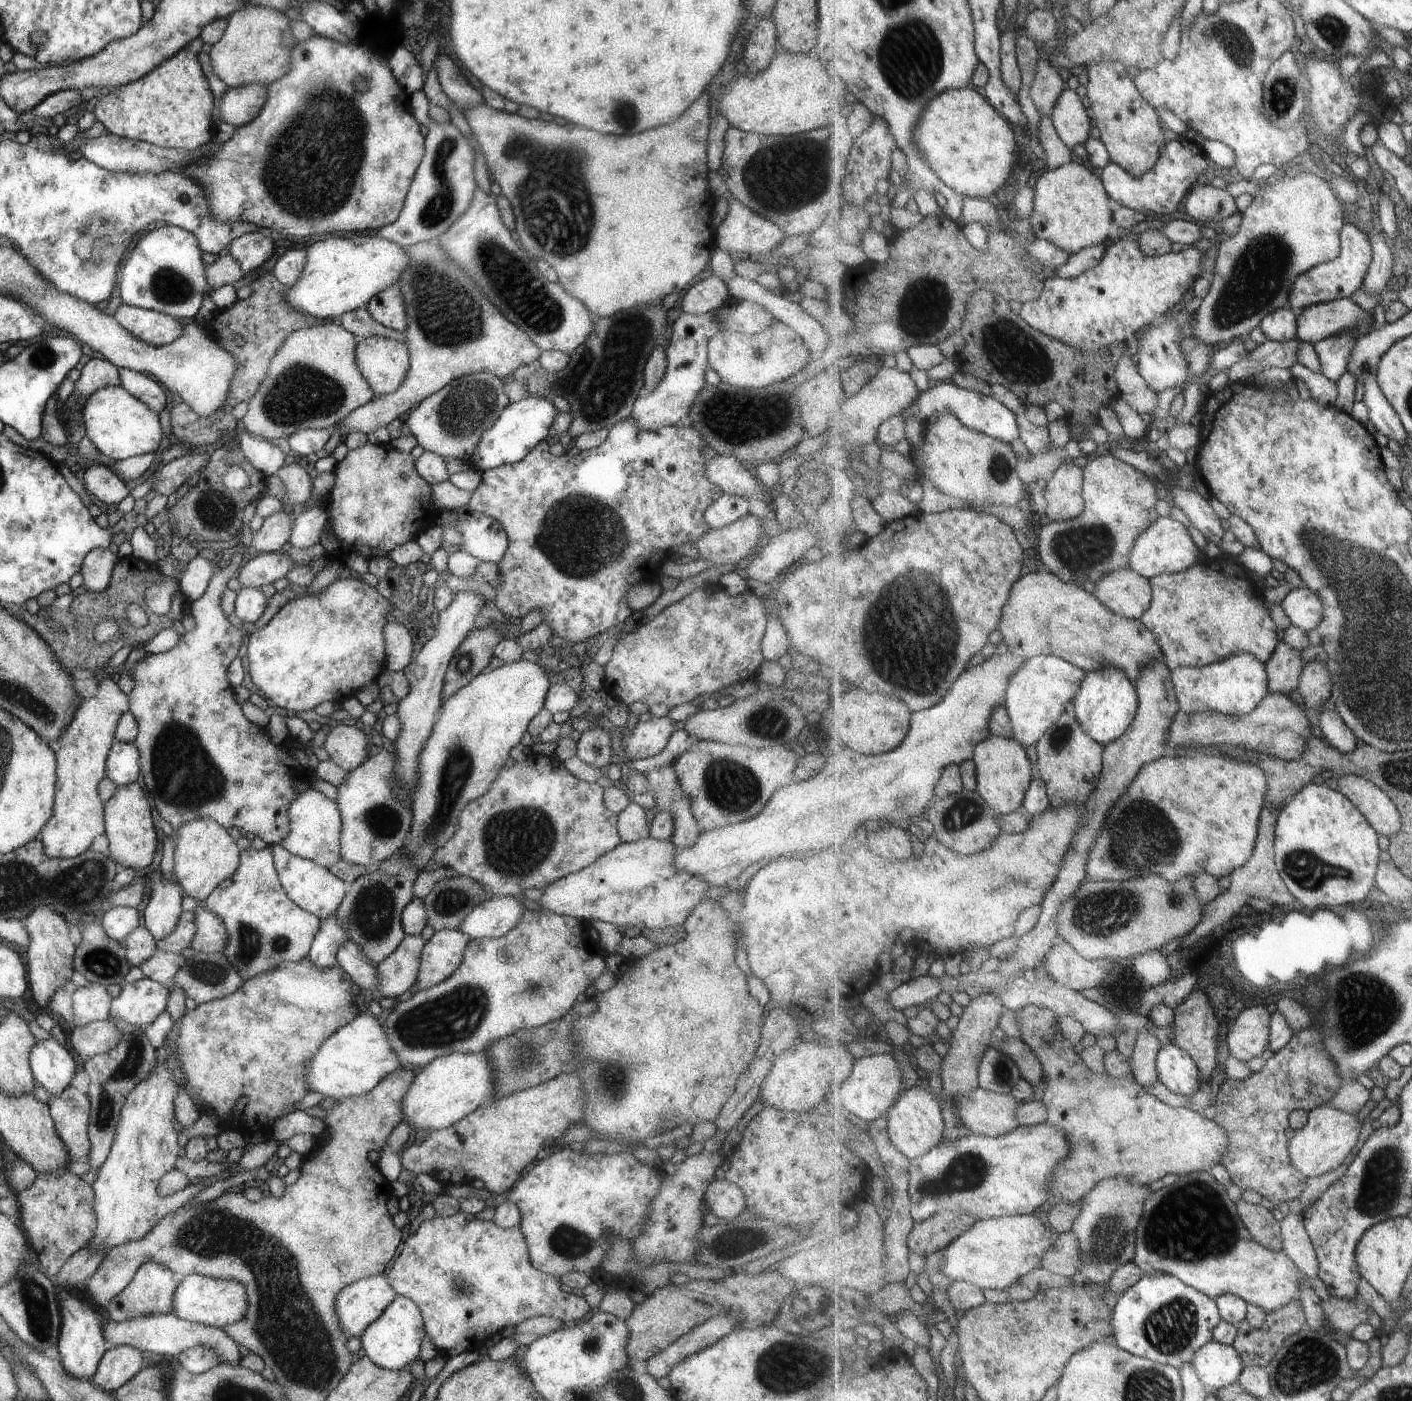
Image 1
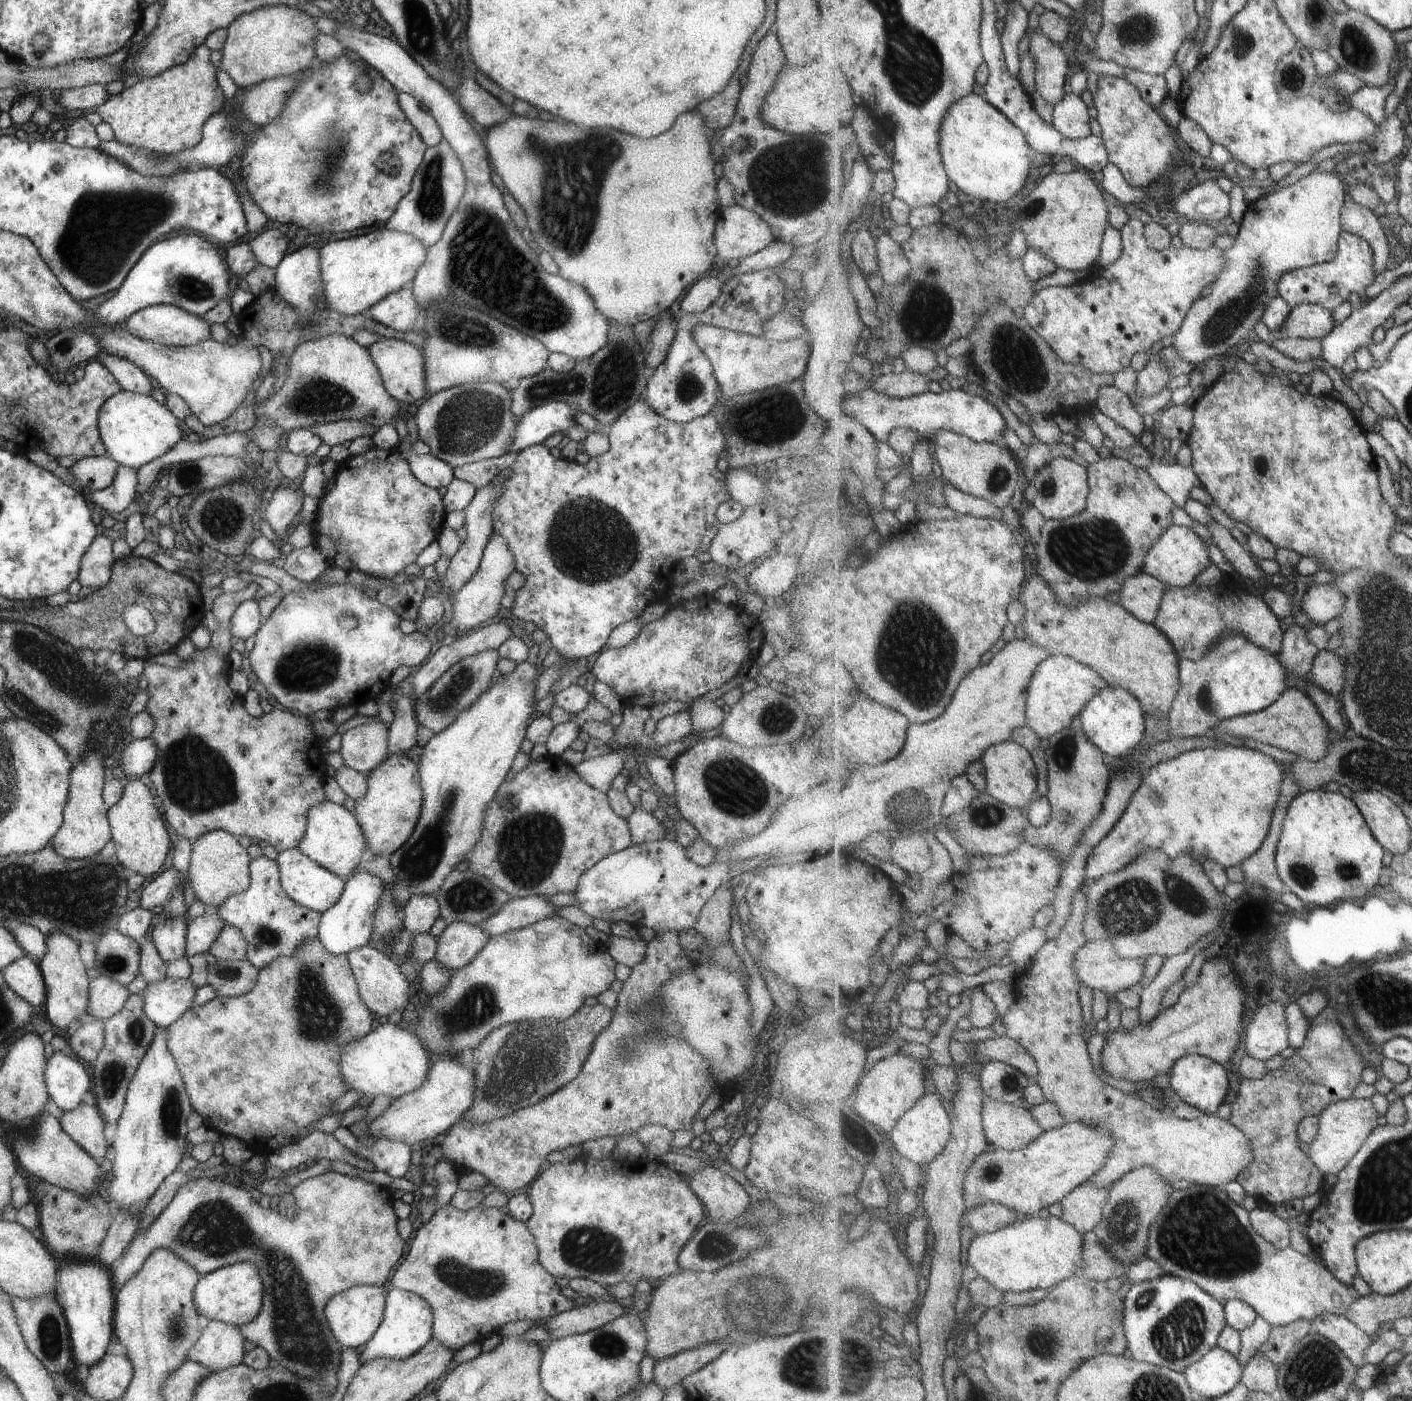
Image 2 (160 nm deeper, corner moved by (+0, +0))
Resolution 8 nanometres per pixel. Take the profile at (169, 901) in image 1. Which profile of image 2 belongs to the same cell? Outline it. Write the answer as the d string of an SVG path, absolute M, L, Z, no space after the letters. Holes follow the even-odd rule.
M183 917L159 918L151 932L151 940L165 964L175 958L186 956L185 935L186 922Z

